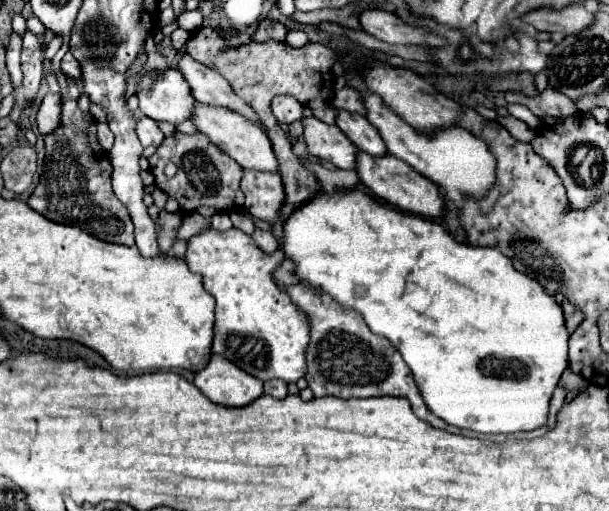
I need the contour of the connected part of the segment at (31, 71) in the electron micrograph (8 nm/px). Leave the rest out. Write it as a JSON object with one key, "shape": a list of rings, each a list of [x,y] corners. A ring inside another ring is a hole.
{"shape":[[[27,32],[21,50],[21,70],[23,70],[23,96],[27,102],[35,100],[39,82],[43,78],[43,50],[35,34]]]}

